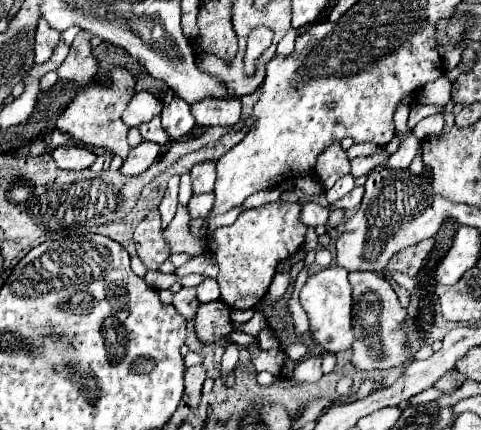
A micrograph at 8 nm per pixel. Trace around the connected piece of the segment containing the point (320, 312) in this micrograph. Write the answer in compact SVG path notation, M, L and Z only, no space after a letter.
M328 266L316 270L308 276L302 292L300 304L310 318L310 332L314 342L328 354L336 354L342 350L350 350L354 344L354 330L352 330L352 288L348 282L348 272L338 266Z

